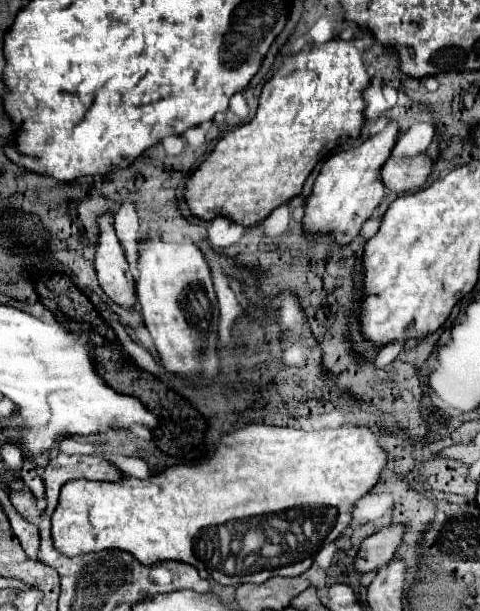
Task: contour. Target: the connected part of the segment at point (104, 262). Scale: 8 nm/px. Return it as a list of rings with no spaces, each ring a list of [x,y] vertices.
[[[105,212],[97,218],[99,238],[95,250],[95,272],[103,292],[121,306],[135,306],[135,280],[131,276],[125,250],[113,226],[113,214]]]

